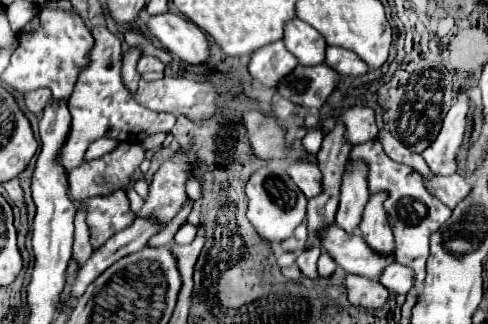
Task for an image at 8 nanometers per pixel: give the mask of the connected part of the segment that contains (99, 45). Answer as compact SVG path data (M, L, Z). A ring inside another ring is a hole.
M102 25L92 27L92 37L94 37L94 45L88 53L88 65L80 71L74 93L68 99L68 109L72 113L72 127L70 127L70 137L66 141L66 149L62 149L62 165L66 165L66 171L82 165L84 157L82 153L86 151L86 145L90 145L90 141L100 139L100 137L108 137L108 139L116 139L122 143L142 143L146 137L154 135L154 133L170 133L170 129L176 125L176 115L172 113L156 113L150 111L146 107L140 107L128 93L128 89L122 85L120 79L120 69L122 69L122 41L108 29Z

